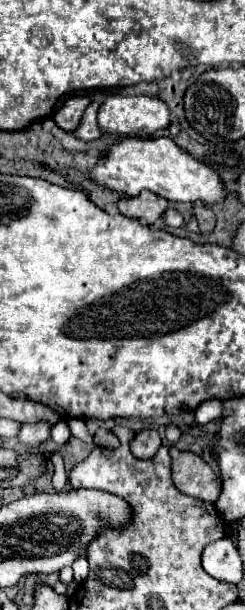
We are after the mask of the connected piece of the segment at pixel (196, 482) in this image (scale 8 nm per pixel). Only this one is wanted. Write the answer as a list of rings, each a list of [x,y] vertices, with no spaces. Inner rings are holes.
[[[176,447],[170,449],[172,455],[172,479],[174,485],[196,499],[204,499],[208,503],[216,503],[222,491],[220,479],[206,465],[206,461],[190,451],[180,451]]]

